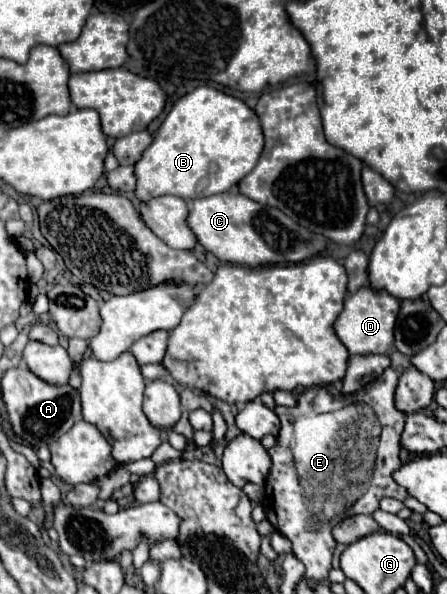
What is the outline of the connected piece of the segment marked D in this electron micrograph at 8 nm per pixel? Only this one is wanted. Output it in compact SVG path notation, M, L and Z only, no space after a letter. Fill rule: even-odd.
M361 288L359 292L345 298L343 312L337 316L333 328L343 346L351 356L355 354L387 354L393 346L393 326L399 312L399 300L387 292L375 292L371 288Z

